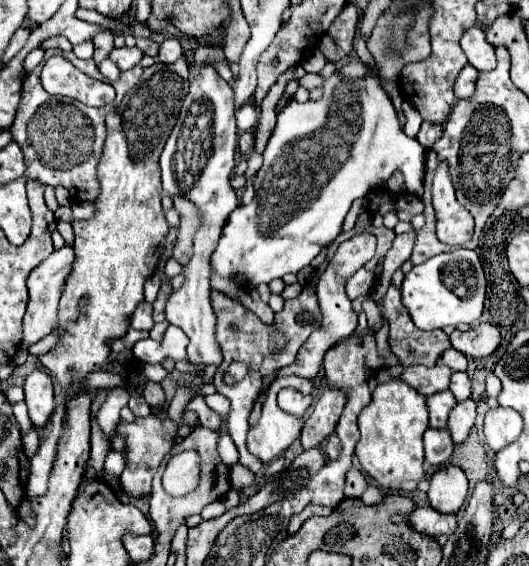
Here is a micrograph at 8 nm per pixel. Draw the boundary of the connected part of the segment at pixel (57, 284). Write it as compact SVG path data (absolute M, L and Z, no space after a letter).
M64 245L62 249L54 251L42 265L38 265L30 277L28 277L28 291L30 291L30 303L28 303L28 311L24 315L24 337L22 337L22 345L18 349L18 353L28 355L30 353L30 345L34 345L36 341L40 341L42 337L46 337L54 327L56 327L56 317L58 317L58 301L60 295L64 291L66 279L72 273L74 267L74 247L72 245Z

